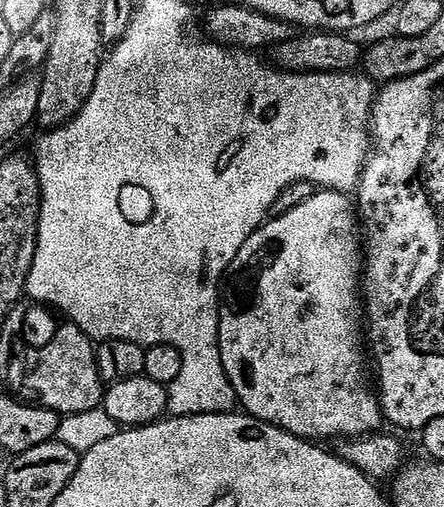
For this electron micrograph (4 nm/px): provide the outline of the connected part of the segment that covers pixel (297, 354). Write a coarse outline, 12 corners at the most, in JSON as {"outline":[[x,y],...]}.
{"outline":[[354,199],[245,241],[221,359],[250,419],[382,429]]}

